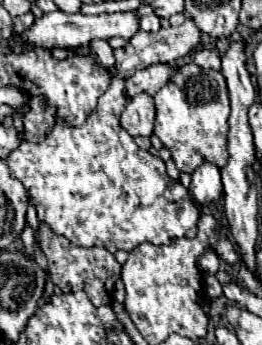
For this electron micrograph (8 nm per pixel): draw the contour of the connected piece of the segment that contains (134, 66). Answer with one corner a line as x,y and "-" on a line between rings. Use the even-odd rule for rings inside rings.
189,17
185,19
183,25
159,29
157,33
137,31
125,47
115,49
117,73
119,73
123,79
127,79
127,77
131,77
137,69
143,69
143,67
147,67
147,65
151,65
151,63
175,63
177,59
183,59
185,55
189,55
199,41
201,41
201,29
199,29
197,23
193,23
193,19
189,19

